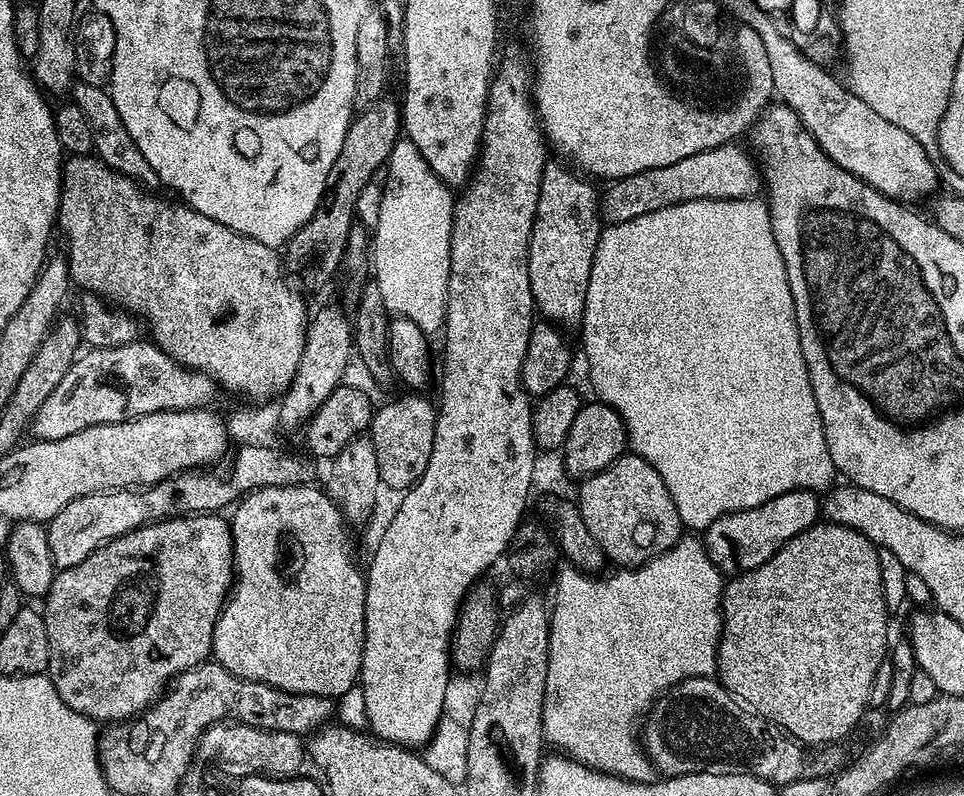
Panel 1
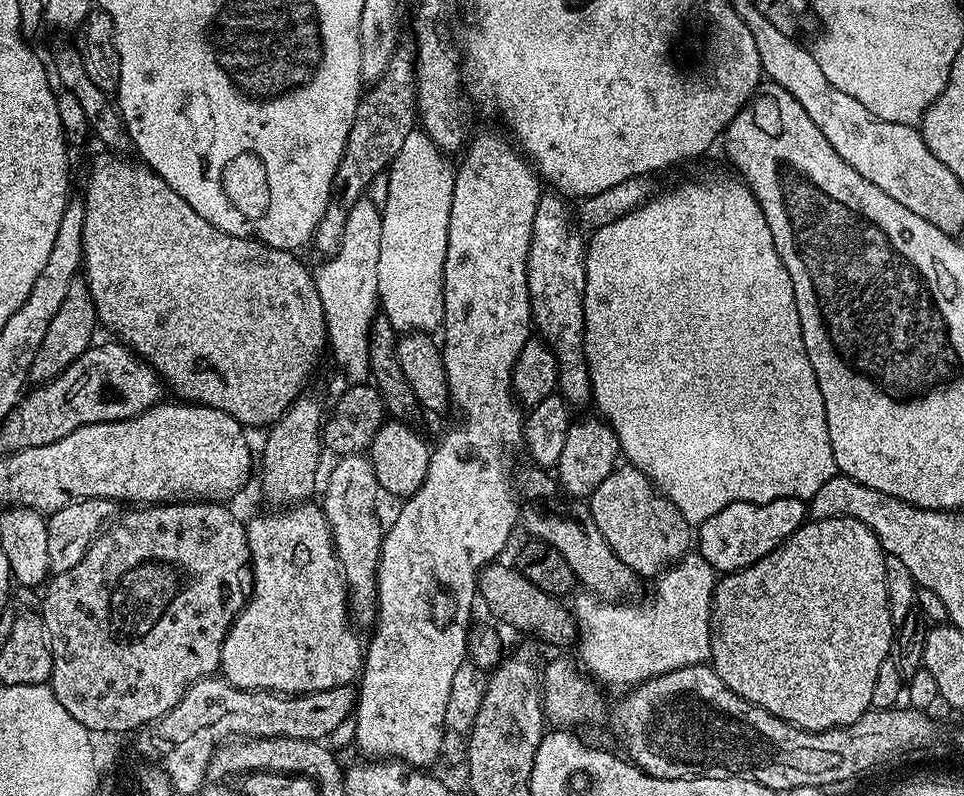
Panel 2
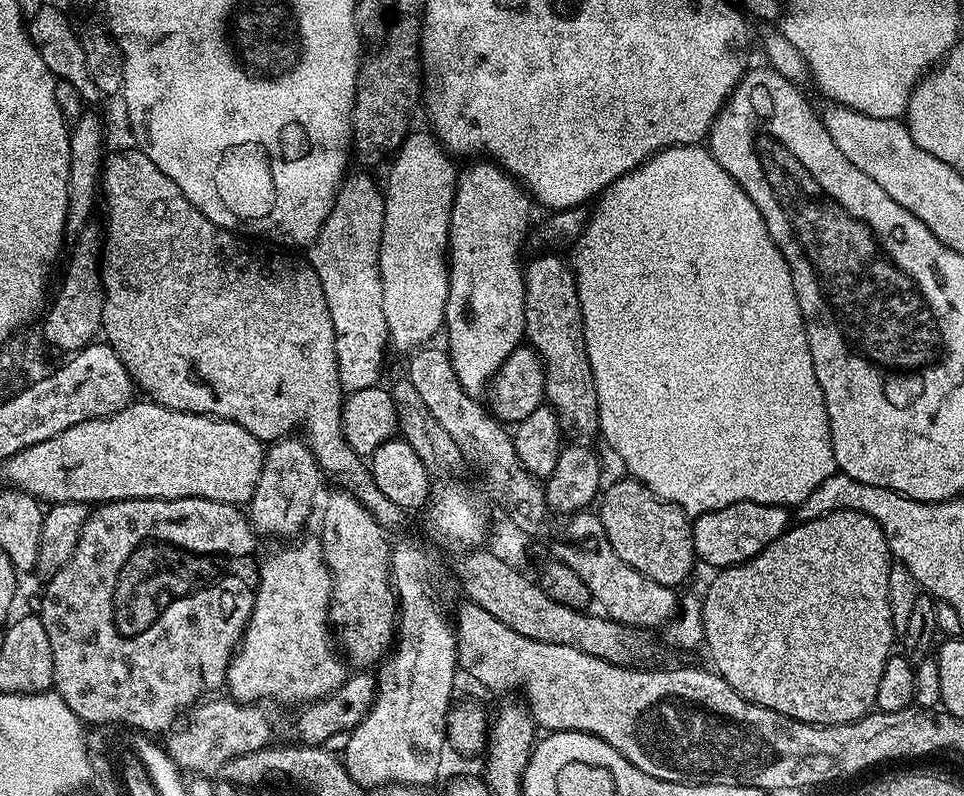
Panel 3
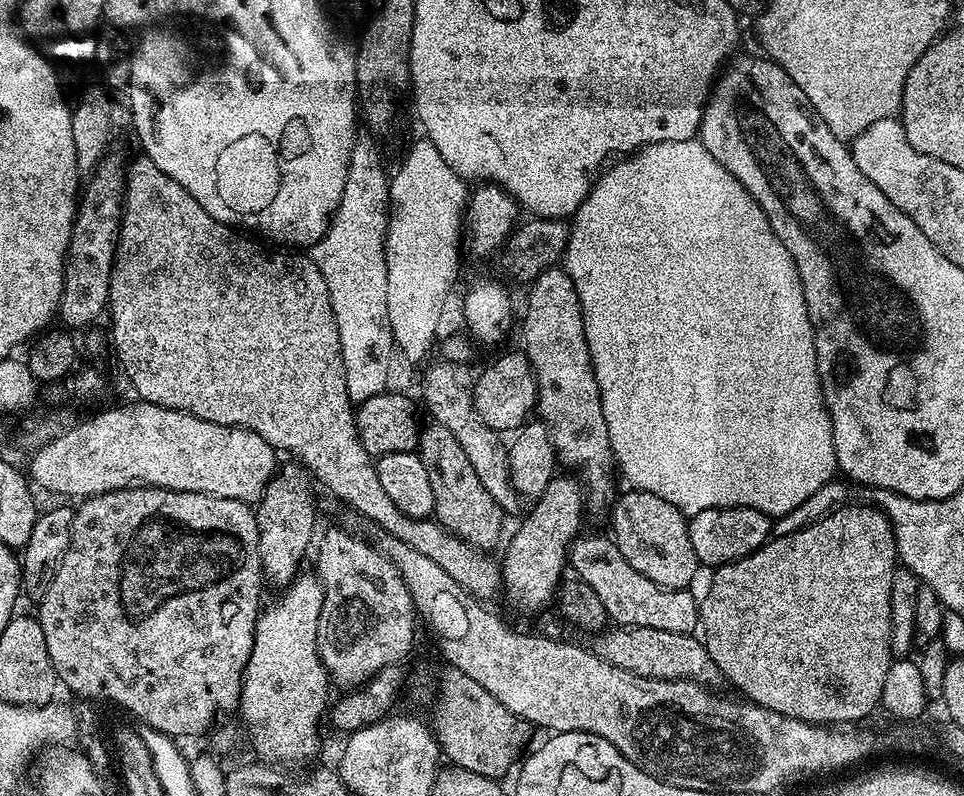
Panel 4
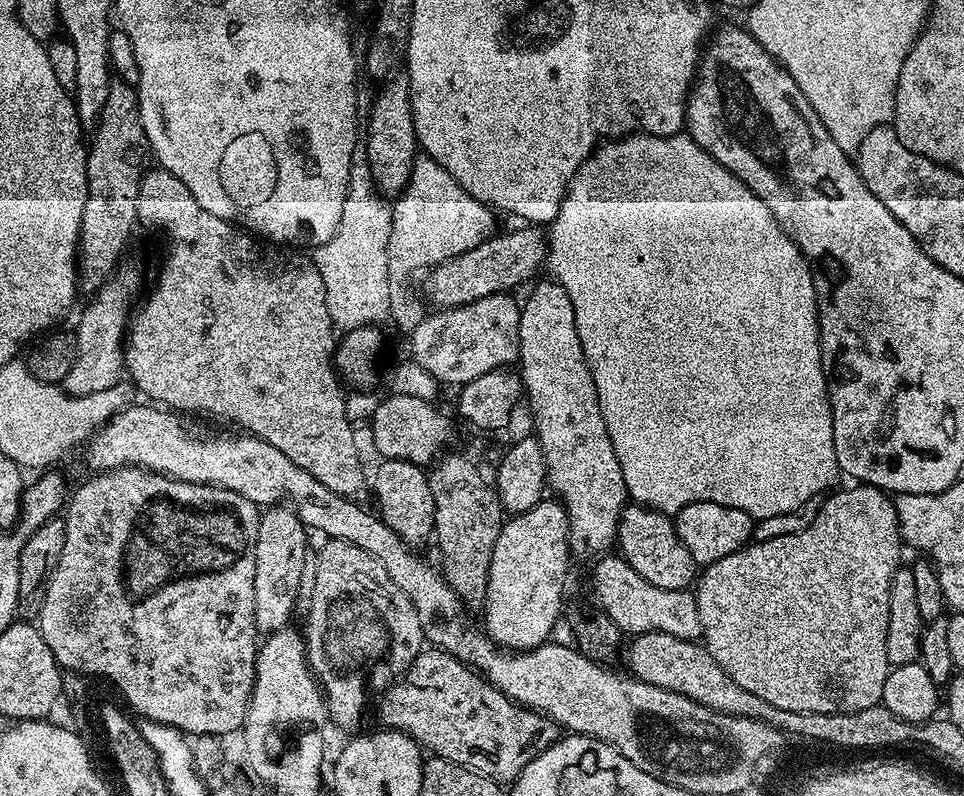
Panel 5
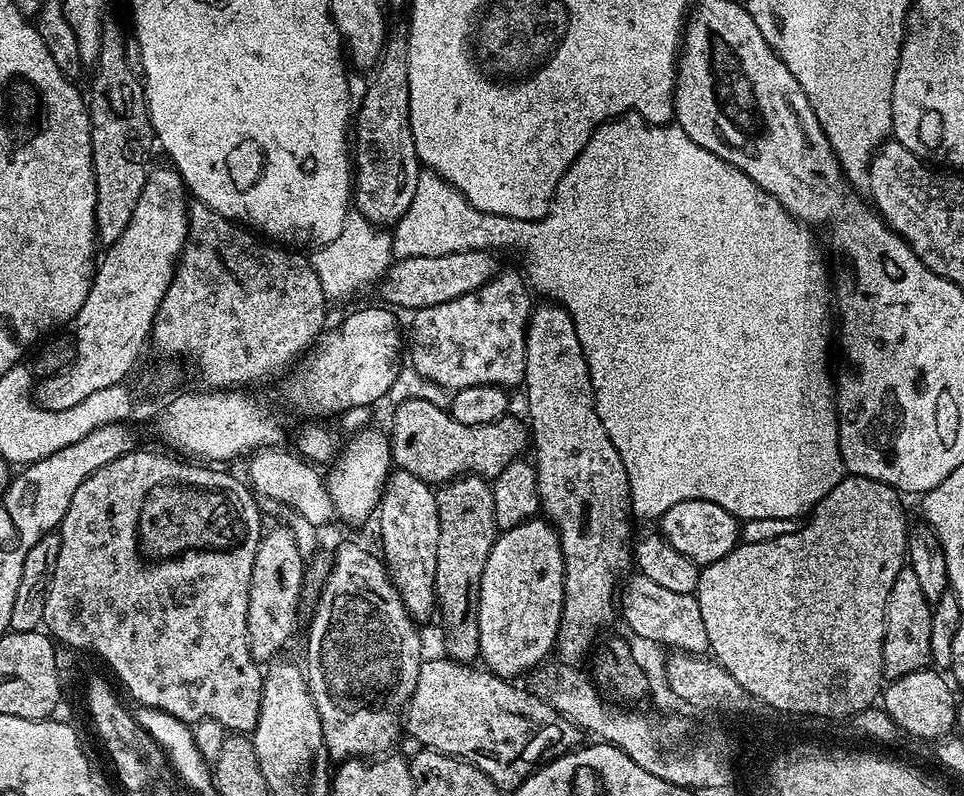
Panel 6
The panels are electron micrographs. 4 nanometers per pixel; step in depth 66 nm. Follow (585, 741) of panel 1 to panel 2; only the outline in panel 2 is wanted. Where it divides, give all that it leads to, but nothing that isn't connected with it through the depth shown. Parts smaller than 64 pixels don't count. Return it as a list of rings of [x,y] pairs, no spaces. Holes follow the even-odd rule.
[[[689,554],[655,577],[656,589],[644,605],[580,594],[584,596],[576,600],[574,619],[583,671],[601,685],[631,690],[655,676],[705,663],[712,655],[712,591],[717,579],[706,558]]]

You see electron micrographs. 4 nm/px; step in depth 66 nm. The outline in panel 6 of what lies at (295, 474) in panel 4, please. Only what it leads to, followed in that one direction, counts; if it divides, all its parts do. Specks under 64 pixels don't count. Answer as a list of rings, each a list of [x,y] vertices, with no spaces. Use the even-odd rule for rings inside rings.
[[[272,528],[261,535],[250,574],[250,594],[246,610],[246,634],[250,654],[258,662],[272,662],[281,655],[288,639],[296,632],[300,600],[304,590],[306,556],[296,545],[296,536],[288,528]]]

